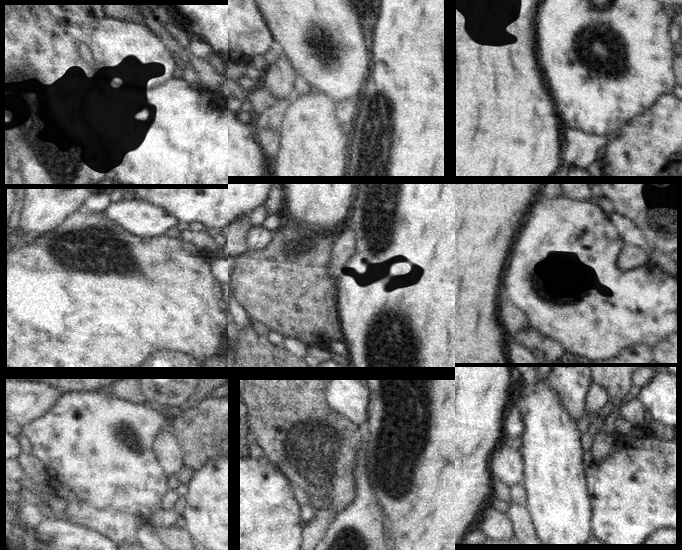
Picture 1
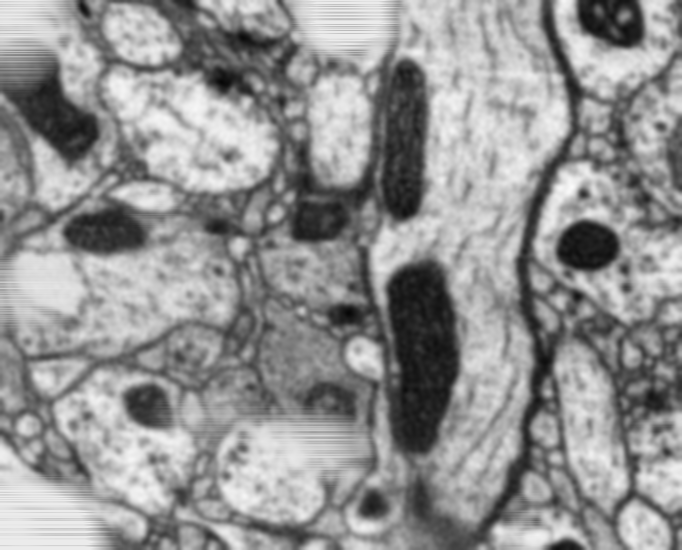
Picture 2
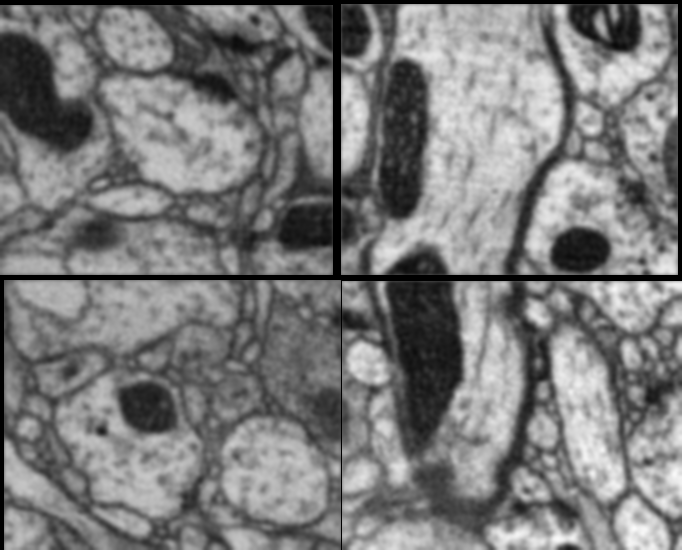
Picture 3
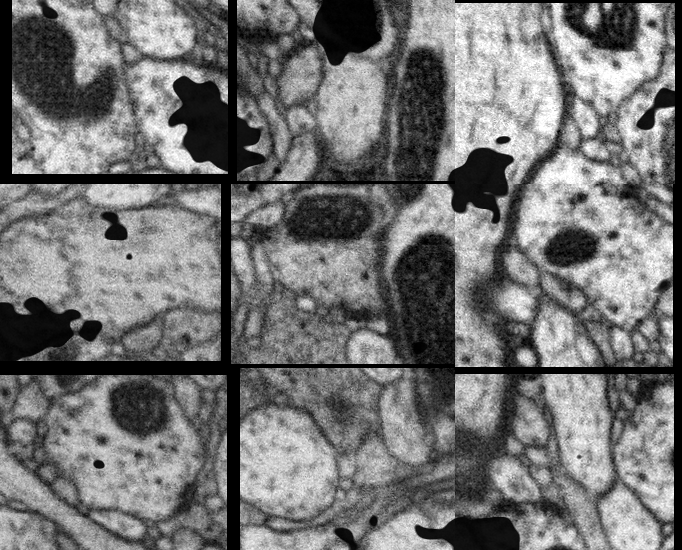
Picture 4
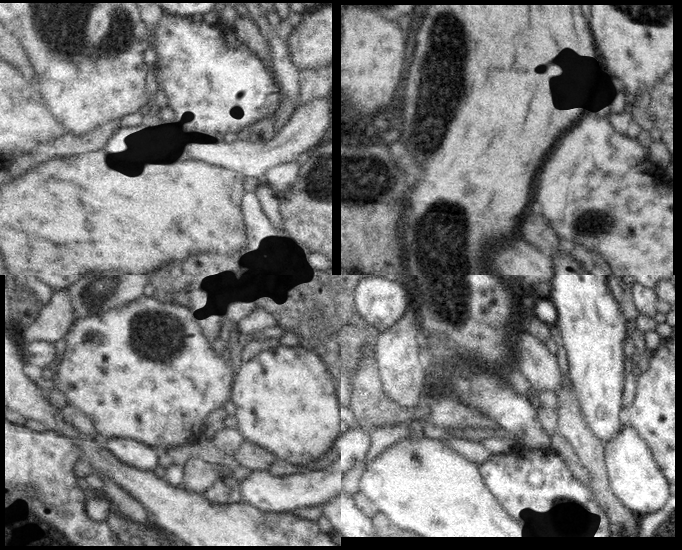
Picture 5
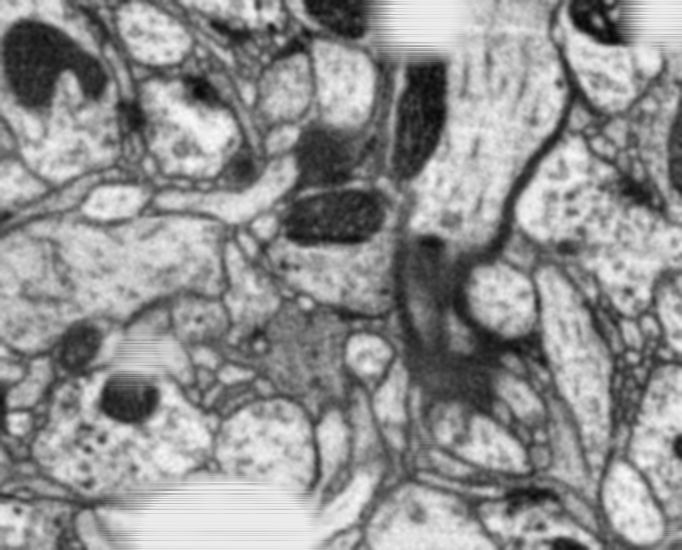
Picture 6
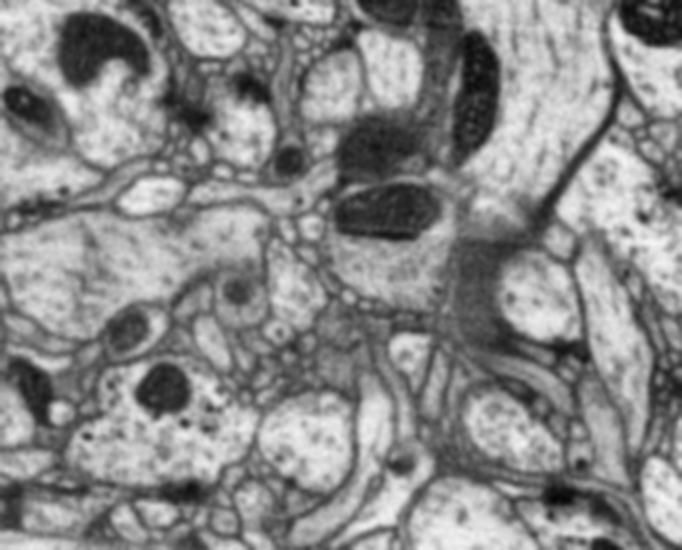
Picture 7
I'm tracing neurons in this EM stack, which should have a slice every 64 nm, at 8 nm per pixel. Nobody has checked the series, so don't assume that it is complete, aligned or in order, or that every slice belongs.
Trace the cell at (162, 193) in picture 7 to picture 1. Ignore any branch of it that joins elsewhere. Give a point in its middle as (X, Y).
(140, 217)

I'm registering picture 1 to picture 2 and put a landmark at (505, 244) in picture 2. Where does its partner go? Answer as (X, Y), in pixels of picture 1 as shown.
(476, 275)

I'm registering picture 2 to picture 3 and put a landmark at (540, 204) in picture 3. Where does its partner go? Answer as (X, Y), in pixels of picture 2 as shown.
(544, 200)

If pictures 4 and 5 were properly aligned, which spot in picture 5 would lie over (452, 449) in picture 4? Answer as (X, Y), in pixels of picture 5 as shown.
(445, 397)

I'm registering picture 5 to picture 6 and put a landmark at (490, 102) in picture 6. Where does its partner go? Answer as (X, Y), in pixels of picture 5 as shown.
(516, 73)

